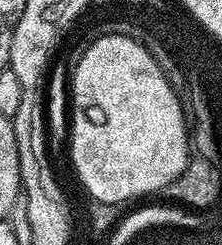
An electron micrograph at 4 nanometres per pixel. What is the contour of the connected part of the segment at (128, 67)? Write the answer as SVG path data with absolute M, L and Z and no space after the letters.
M125 32L103 35L99 39L90 41L88 45L89 47L82 52L81 59L78 60L77 67L73 70L73 166L77 169L78 180L85 185L86 192L90 194L89 198L99 203L124 204L123 202L129 202L132 198L153 194L156 190L164 191L183 174L185 166L191 159L191 153L189 153L191 139L187 133L187 121L185 122L185 114L181 111L181 102L177 99L172 84L165 79L166 71L156 63L144 44L137 42Z

